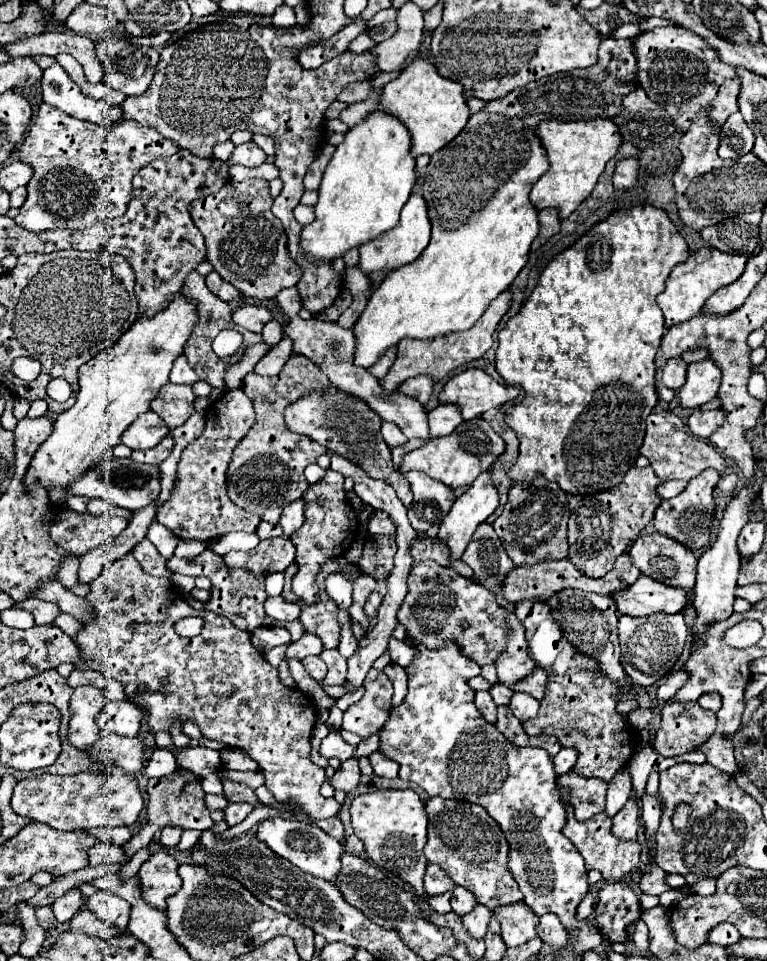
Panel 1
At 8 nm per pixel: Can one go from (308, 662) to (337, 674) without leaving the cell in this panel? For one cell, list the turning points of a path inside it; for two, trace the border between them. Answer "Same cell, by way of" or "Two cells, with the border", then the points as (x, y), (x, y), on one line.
Two cells, with the border (320, 656), (320, 658), (325, 662), (325, 665), (328, 669), (325, 678), (321, 681), (321, 684)

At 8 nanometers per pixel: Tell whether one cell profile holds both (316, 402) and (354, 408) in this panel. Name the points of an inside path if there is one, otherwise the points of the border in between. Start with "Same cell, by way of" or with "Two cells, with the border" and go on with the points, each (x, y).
Same cell, by way of (334, 406)

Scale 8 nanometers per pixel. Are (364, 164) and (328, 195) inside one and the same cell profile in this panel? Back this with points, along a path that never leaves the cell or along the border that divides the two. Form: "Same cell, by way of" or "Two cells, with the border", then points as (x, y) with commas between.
Same cell, by way of (330, 186)

